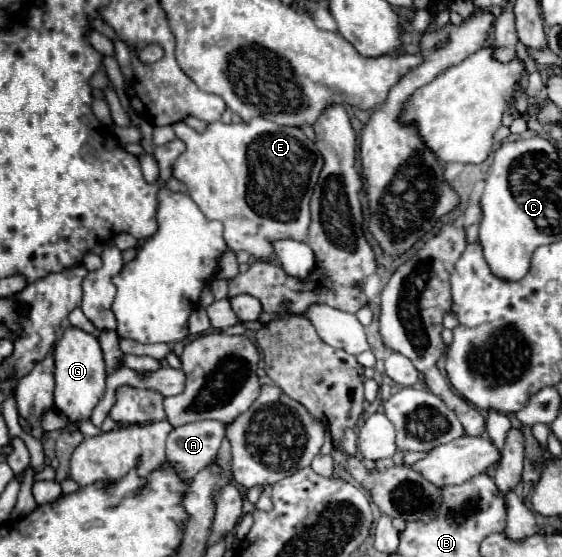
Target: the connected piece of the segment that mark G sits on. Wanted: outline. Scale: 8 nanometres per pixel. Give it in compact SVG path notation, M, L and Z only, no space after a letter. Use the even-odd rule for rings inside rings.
M68 325L54 345L54 359L56 359L56 391L54 391L54 405L62 411L70 421L88 419L96 403L102 399L106 391L106 375L104 375L104 357L98 345L98 339L78 327Z

